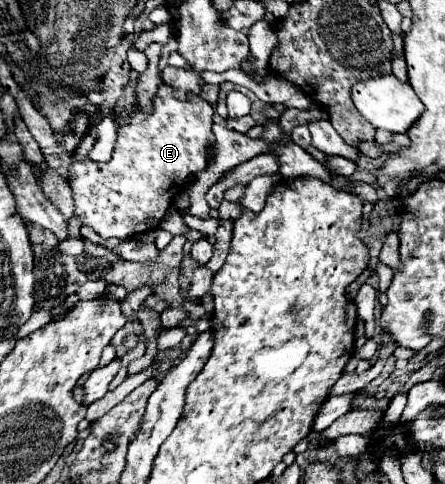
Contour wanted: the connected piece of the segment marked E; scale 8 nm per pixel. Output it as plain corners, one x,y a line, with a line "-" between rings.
159,86
157,94
153,96
153,108
149,112
143,112
143,108
137,106
117,128
117,142
109,162
93,162
85,158
71,164
69,186
75,200
75,216
79,218
79,222
93,228
101,238
113,236
119,240
157,228
185,180
191,174
205,170
215,142
211,126
213,106
209,106
195,94
187,94
185,100
179,100
171,86

